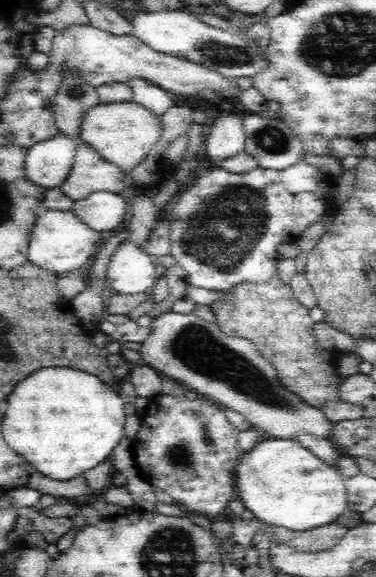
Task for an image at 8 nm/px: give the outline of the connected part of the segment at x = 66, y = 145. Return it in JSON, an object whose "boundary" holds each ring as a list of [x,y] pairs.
{"boundary":[[[60,134],[30,147],[26,152],[25,175],[44,190],[59,187],[70,174],[78,140]]]}

